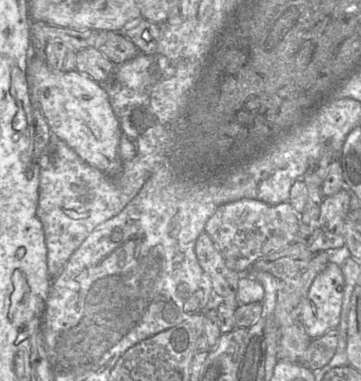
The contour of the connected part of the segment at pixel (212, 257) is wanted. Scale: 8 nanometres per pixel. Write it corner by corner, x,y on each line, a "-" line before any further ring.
203,232
197,239
195,252
200,266
209,276
213,292
219,303
241,305
237,301
238,284
241,274
230,269
212,241

